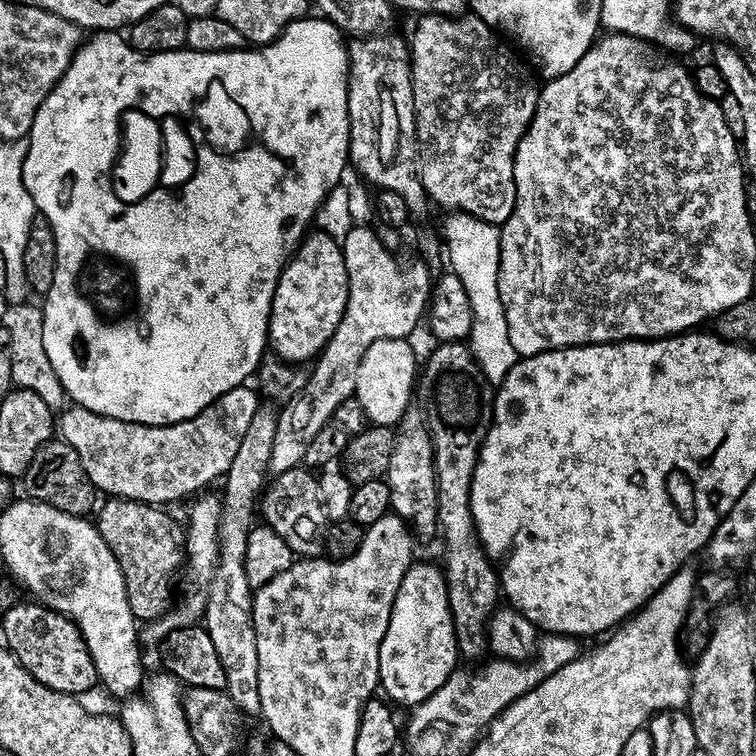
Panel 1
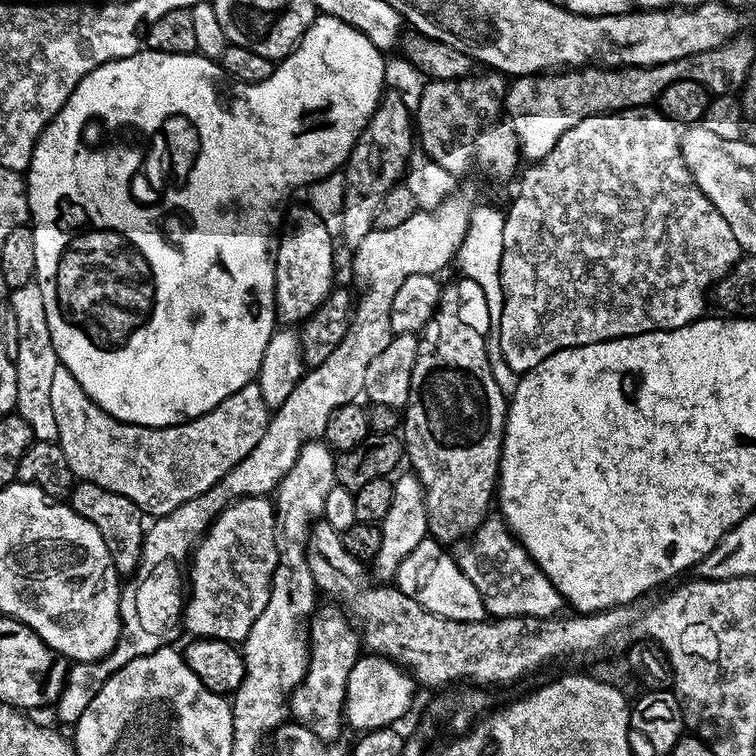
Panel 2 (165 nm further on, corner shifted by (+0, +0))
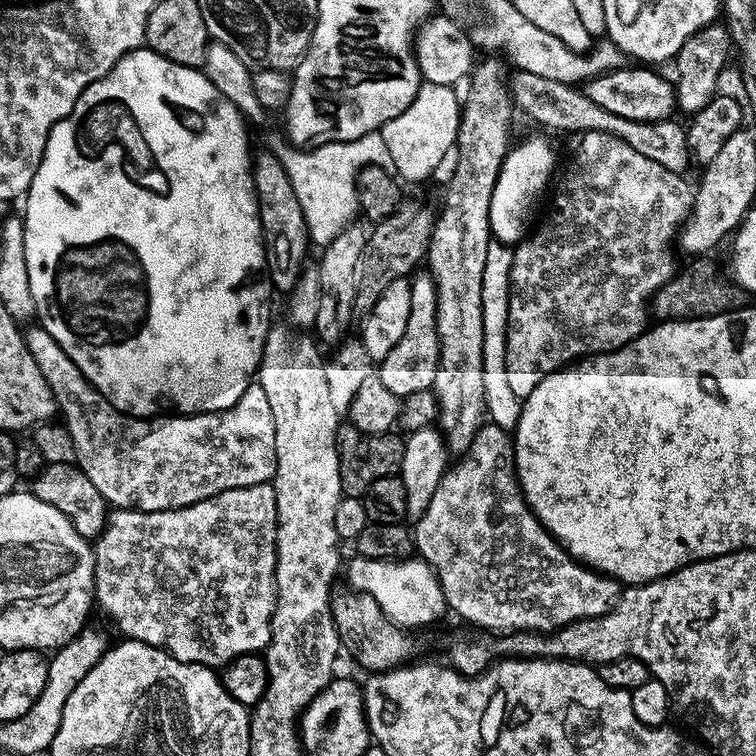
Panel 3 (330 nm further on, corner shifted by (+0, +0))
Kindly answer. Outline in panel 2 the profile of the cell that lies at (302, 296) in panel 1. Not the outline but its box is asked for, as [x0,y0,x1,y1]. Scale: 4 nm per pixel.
[274,206,336,326]

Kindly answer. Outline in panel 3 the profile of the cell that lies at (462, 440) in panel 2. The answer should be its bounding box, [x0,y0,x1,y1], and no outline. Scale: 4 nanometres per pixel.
[426,58,514,454]

